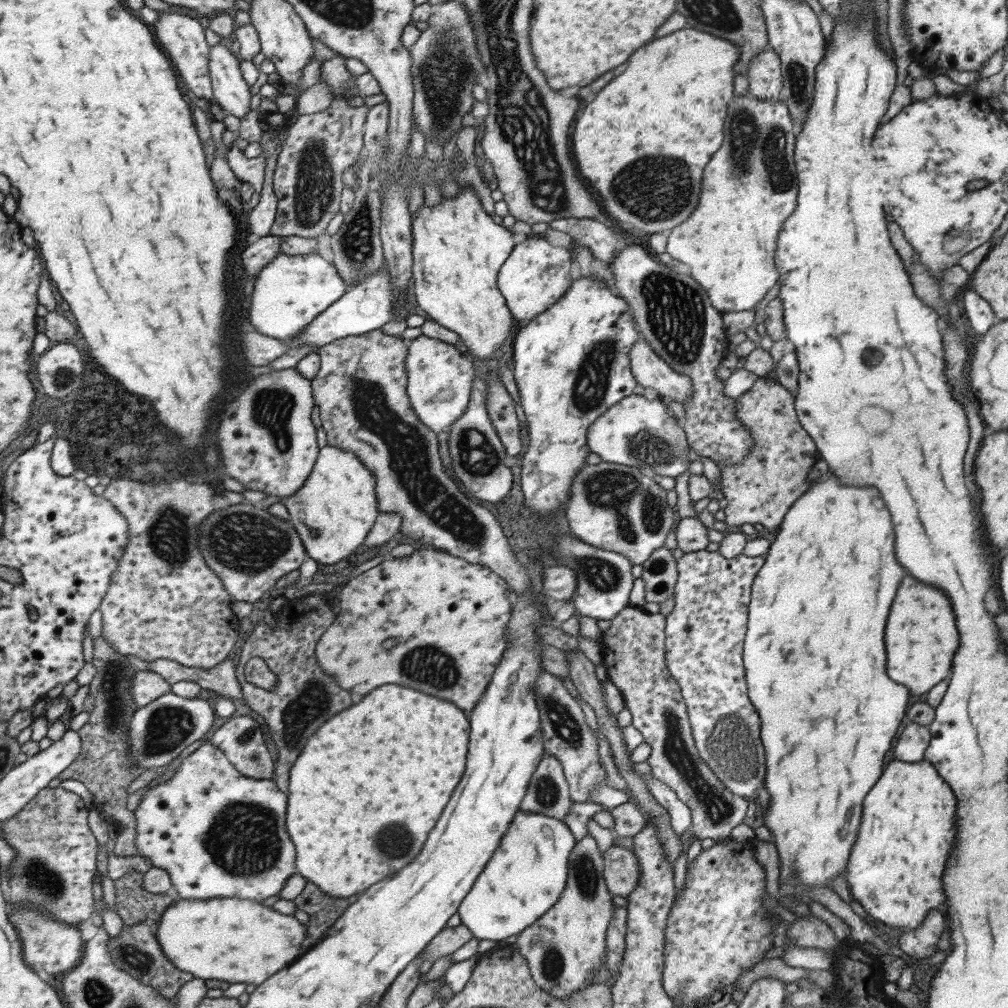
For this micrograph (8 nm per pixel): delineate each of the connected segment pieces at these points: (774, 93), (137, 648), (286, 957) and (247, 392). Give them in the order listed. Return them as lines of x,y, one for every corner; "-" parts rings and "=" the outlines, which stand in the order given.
765,48
749,59
746,80
749,84
748,93
755,98
762,101
780,99
783,85
780,60
773,49
=
126,479
112,480
102,493
125,517
128,526
127,546
115,568
110,588
99,605
101,635
109,639
117,654
136,656
142,661
169,659
181,666
211,668
226,658
242,630
239,619
231,613
229,604
233,598
223,588
217,575
207,568
203,556
195,548
198,526
213,510
211,499
214,488
203,484
191,484
182,479
161,484
139,483
=
219,898
217,900
207,901
191,901
188,899
177,899
177,902
171,903
171,906
159,918
158,925
155,927
155,938
157,943
162,950
162,953
166,956
167,961
177,969
187,972
192,977
203,979
203,980
222,980
229,984
235,982
244,982
246,984
255,984
256,986
263,982
266,978
271,977
275,972
286,968
290,965
298,956
302,953
298,950
302,948
303,938
305,938
305,928
301,926
293,915
283,915
274,912
271,908
265,907
264,905
251,902
249,900
239,900
239,898
=
295,367
269,371
257,375
243,390
232,396
221,412
217,424
217,446
224,477
241,483
243,489
265,493
275,498
295,495
309,476
319,448
316,442
316,429
311,422
311,408
314,402
310,381
303,378

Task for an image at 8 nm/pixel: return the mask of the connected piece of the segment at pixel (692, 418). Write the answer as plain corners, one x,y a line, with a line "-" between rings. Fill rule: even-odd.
625,245
609,262
608,268
615,278
614,285
619,296
629,305
635,327
640,336
651,346
651,350
659,355
675,372
690,378
692,393
683,402
684,416
679,421
686,436
687,446
698,458
709,458
713,464
739,464
749,454
753,441
749,431
735,419
734,399
727,398
724,393
724,380
715,377
715,368
727,352
727,335
722,325
722,313
711,306
707,293
689,275
678,274
669,269
669,265
660,263
649,257
639,245

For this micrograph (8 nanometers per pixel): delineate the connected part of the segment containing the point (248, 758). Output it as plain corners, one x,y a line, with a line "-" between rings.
249,715
235,716
227,719
211,734
210,743
221,750
225,758
239,771
239,774
259,780
271,779
274,774
274,763
263,743
263,734
259,724

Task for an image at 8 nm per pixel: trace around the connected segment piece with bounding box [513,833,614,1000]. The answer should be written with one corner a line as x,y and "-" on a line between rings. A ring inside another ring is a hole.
590,833
575,841
570,856
567,857
565,886
562,893
559,894
557,902
537,922
527,926
527,929
517,936
513,944
527,962
529,974
531,974
535,984
547,991
548,995
552,997
563,1000
570,997
575,991
595,983
593,976
604,964
603,955
606,954
607,926
611,922
611,912
614,908
611,903
613,895
606,889
602,875
603,865
602,855
597,850
595,839

